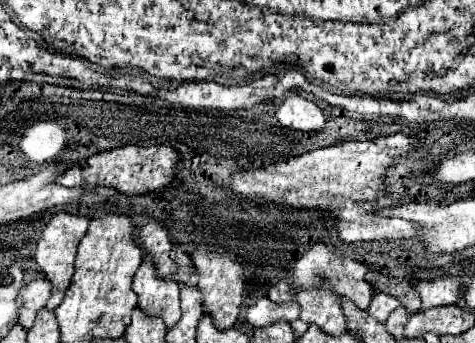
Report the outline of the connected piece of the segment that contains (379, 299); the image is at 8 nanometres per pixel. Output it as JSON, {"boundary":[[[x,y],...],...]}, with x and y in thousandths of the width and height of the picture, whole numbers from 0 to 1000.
{"boundary":[[[789,851],[781,892],[773,898],[773,915],[785,921],[794,939],[811,939],[815,921],[836,898],[836,875],[827,875],[827,863],[811,863],[802,851]]]}

